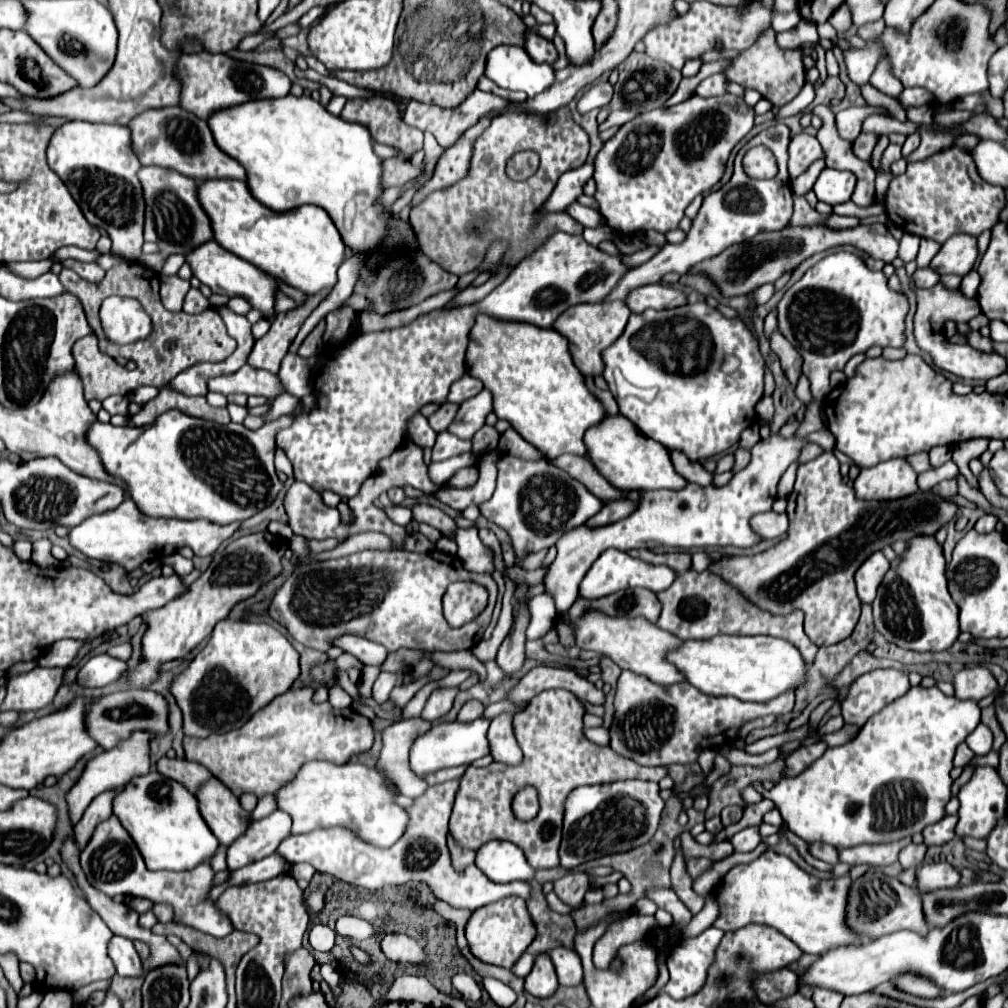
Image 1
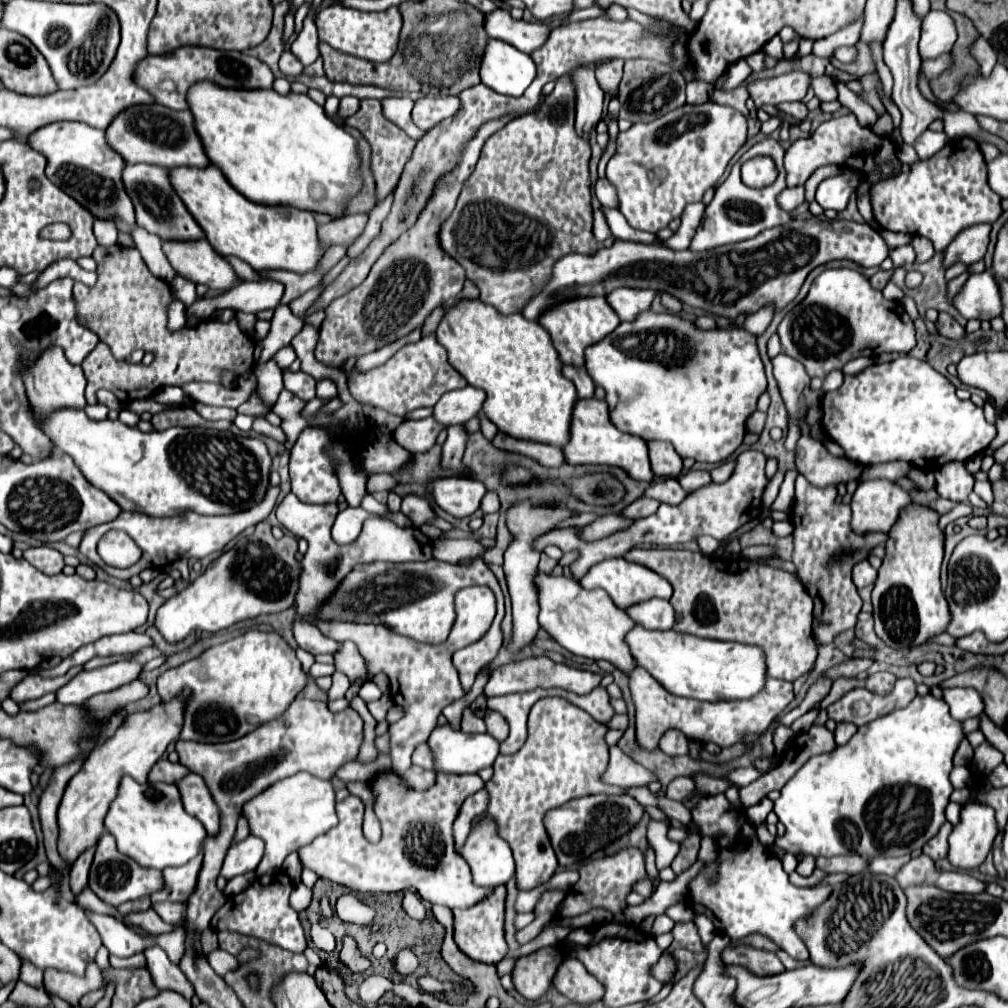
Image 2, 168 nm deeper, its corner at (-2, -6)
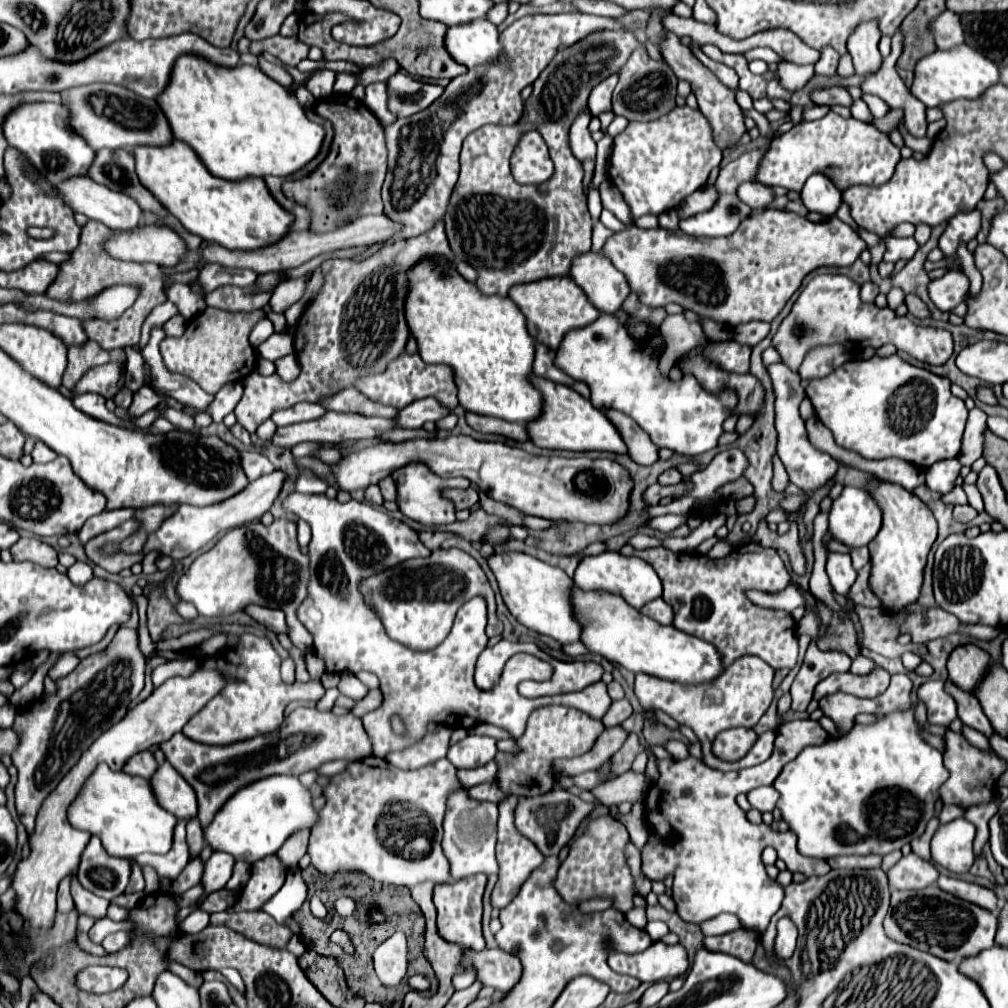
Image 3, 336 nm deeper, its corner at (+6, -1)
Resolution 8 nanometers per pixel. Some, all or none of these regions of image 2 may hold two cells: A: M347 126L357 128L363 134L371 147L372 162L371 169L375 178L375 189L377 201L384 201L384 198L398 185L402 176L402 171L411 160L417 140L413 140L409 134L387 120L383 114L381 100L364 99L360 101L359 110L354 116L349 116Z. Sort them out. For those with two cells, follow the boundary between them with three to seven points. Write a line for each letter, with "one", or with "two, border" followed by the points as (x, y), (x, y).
A: one

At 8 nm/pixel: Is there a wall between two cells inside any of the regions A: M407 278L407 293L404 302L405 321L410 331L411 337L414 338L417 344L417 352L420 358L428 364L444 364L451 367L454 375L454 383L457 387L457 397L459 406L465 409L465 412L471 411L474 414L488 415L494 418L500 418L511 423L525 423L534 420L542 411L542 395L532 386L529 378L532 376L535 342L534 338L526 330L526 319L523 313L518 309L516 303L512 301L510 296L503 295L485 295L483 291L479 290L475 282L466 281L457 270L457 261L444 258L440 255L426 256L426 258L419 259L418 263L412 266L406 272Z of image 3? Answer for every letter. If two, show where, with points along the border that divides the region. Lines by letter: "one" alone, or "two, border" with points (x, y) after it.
A: one

